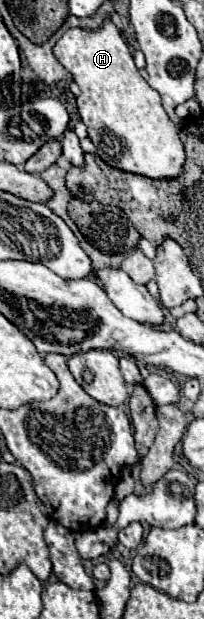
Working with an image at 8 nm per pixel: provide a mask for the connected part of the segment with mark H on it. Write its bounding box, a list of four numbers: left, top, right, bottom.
[54,18,184,180]

